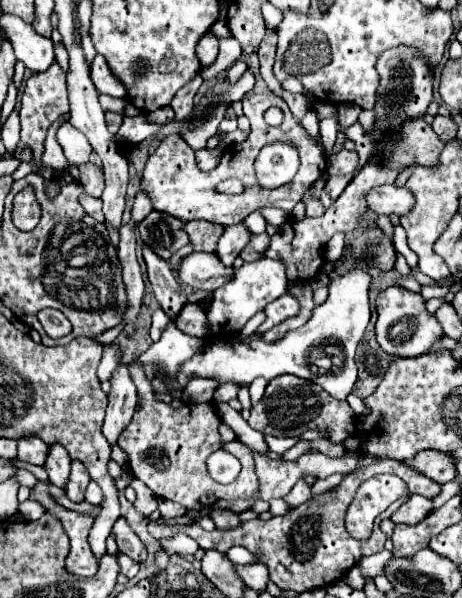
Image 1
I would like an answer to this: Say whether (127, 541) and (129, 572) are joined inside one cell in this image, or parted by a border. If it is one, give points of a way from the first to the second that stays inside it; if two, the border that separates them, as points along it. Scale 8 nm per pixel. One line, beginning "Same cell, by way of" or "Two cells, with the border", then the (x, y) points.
Two cells, with the border (119, 553), (127, 554), (130, 558), (132, 558), (132, 560), (135, 560), (136, 562), (140, 563)

